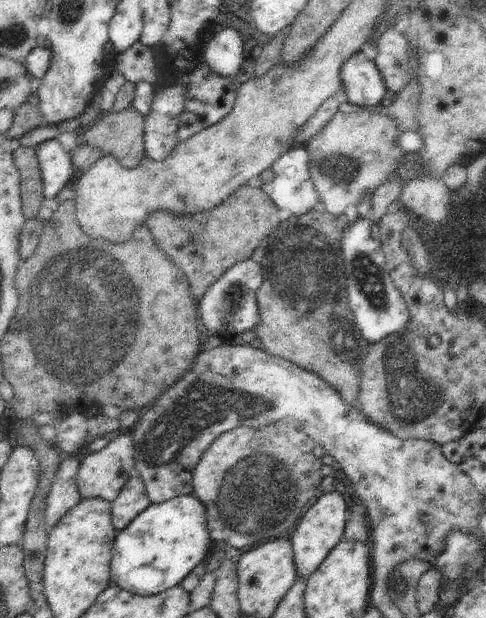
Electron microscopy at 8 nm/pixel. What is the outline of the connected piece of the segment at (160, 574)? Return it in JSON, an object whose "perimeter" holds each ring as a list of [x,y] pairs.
{"perimeter":[[[191,493],[160,504],[152,503],[136,516],[124,530],[119,531],[114,541],[111,585],[142,596],[160,594],[178,586],[196,566],[204,562],[212,544],[205,506]]]}

